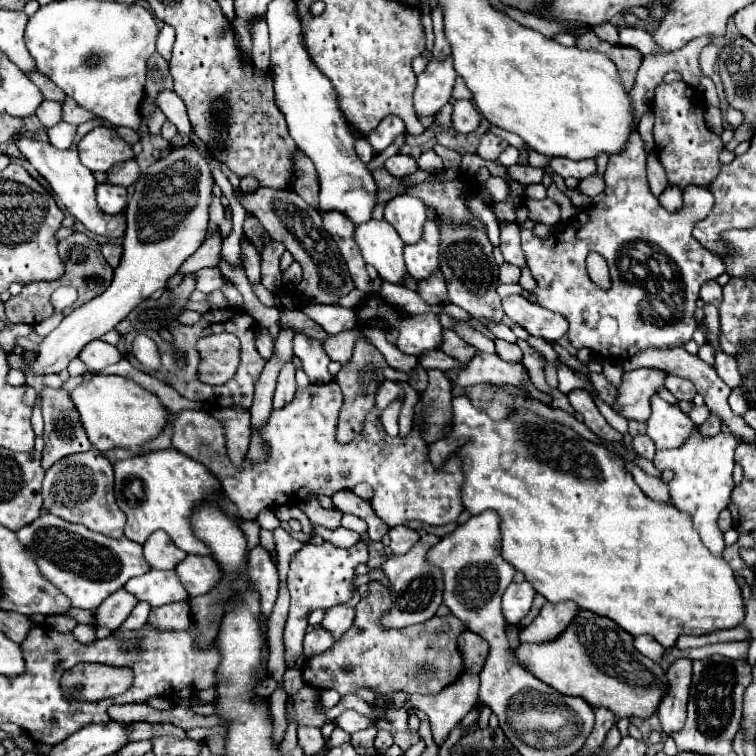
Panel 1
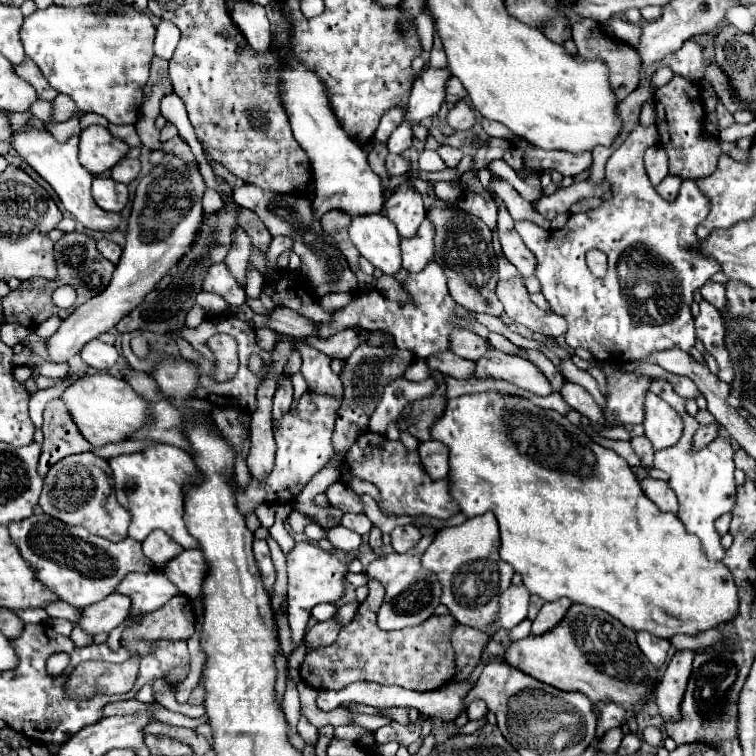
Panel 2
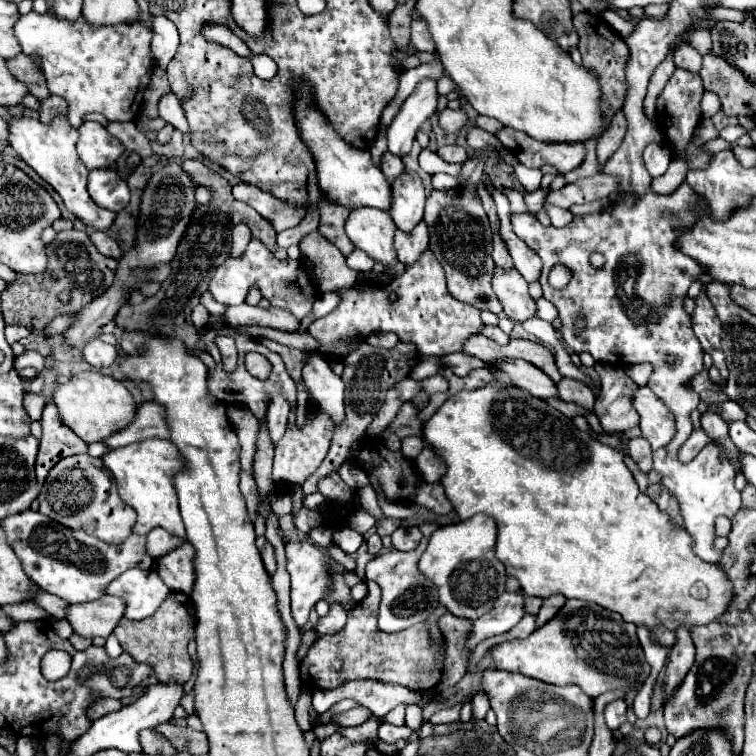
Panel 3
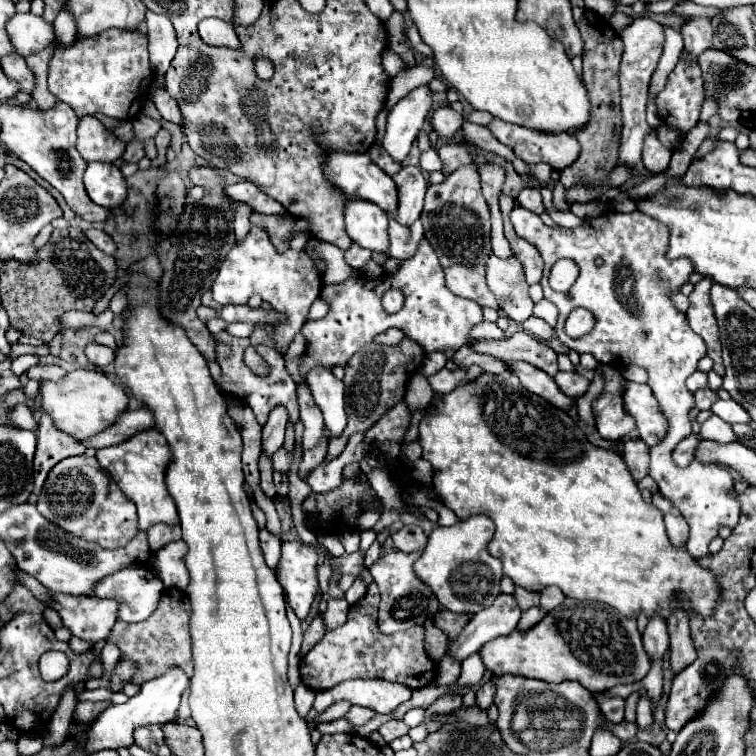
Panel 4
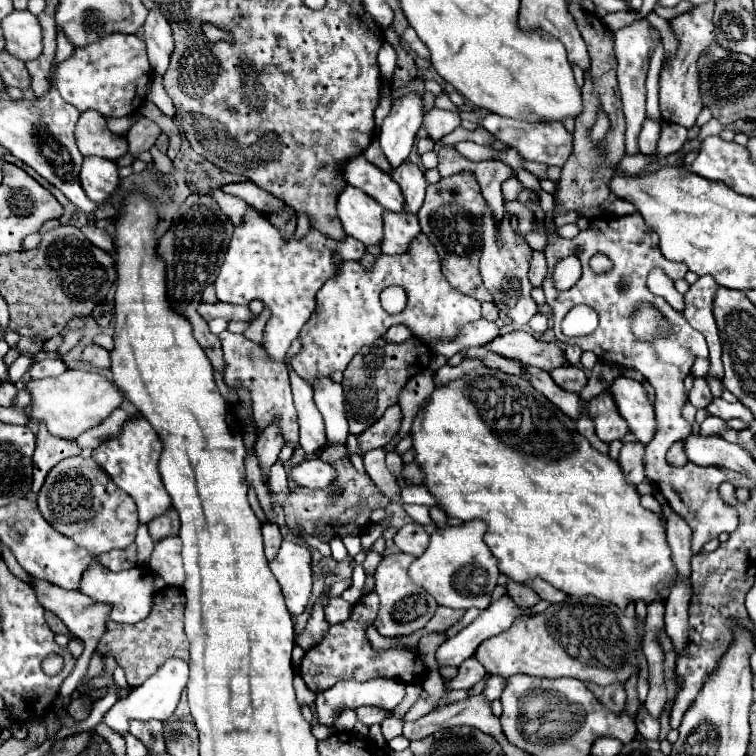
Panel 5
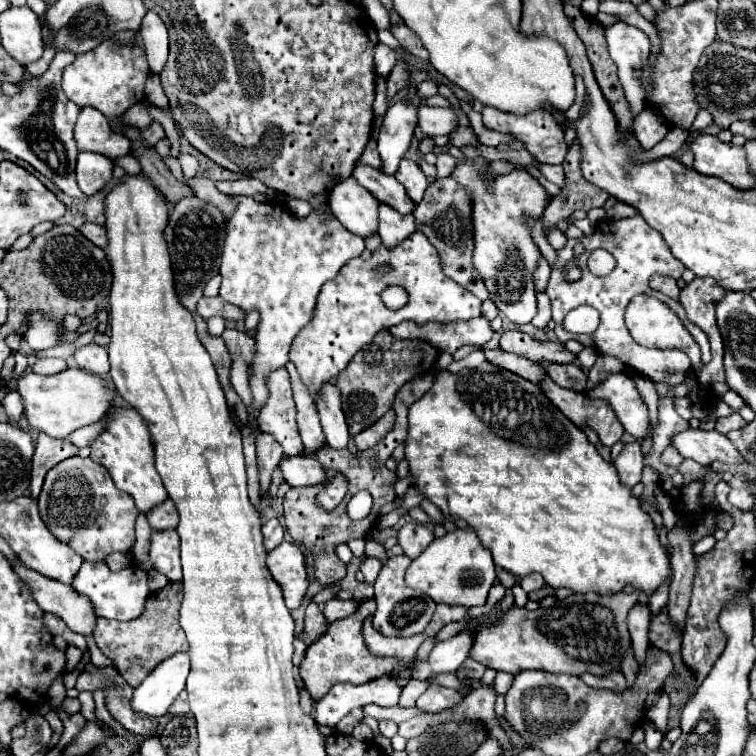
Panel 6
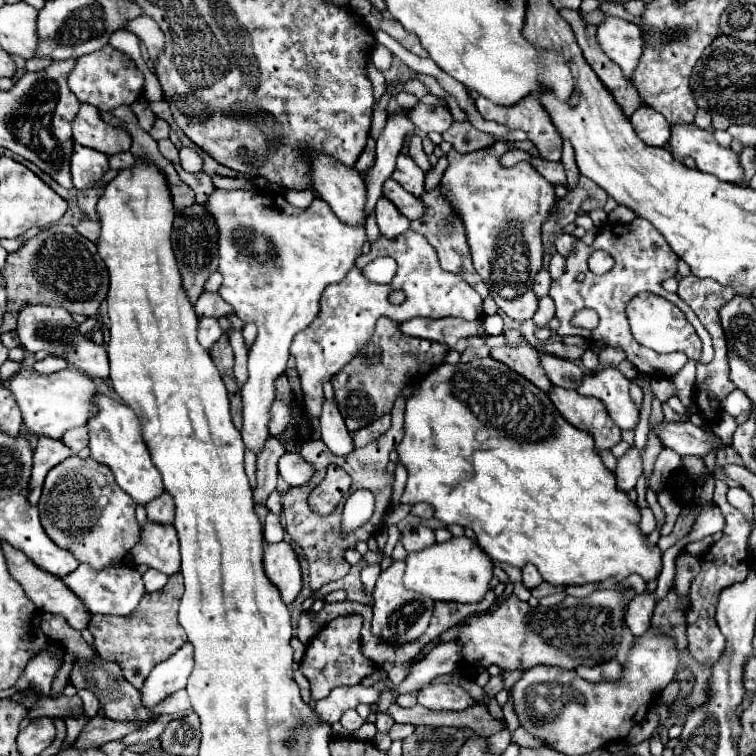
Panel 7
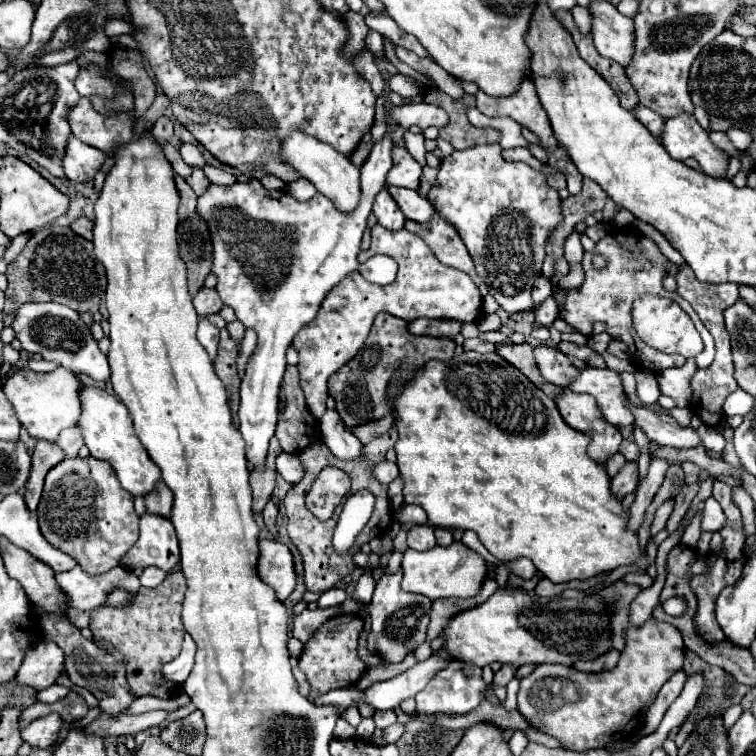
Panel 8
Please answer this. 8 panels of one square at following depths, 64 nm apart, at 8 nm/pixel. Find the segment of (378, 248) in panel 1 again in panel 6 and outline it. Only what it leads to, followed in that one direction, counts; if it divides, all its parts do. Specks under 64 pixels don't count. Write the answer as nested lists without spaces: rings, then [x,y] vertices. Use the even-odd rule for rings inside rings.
[[[352,176],[332,186],[330,210],[352,234],[362,238],[378,234],[378,200],[368,190],[362,190]]]

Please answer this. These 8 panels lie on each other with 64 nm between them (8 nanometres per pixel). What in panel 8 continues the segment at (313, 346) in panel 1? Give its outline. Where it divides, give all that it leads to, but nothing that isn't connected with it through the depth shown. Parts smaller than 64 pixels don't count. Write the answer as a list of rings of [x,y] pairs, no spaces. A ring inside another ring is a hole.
[[[326,410],[324,416],[318,420],[322,442],[330,448],[330,452],[340,460],[354,460],[360,458],[362,444],[350,430],[344,430],[344,422],[340,420],[336,410]]]

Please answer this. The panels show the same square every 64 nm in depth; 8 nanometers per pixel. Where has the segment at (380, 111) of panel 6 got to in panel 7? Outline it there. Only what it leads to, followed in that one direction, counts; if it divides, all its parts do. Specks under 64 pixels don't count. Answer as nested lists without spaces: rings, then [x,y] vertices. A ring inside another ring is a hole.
[[[368,62],[368,76],[370,76],[372,86],[374,86],[374,104],[378,104],[378,100],[382,98],[382,94],[384,94],[384,90],[386,90],[386,80],[384,80],[382,72],[378,72],[378,70],[374,68],[372,62]]]

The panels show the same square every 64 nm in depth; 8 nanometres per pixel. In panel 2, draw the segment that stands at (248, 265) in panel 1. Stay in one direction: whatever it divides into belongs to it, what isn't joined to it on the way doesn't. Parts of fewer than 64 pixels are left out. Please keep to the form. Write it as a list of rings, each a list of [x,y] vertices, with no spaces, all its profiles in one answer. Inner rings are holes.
[[[250,270],[248,274],[248,286],[246,286],[246,296],[248,298],[260,298],[262,286],[264,286],[264,278],[260,278],[262,274],[258,270]]]

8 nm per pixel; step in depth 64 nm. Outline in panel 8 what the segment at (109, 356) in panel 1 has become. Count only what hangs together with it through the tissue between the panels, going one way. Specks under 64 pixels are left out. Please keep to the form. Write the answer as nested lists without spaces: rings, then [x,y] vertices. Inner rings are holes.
[[[46,302],[46,304],[24,304],[12,324],[16,338],[22,348],[32,354],[42,354],[44,360],[58,362],[74,374],[86,374],[92,380],[108,380],[110,368],[106,354],[100,352],[98,342],[92,338],[90,328],[80,320],[80,314],[68,306]]]

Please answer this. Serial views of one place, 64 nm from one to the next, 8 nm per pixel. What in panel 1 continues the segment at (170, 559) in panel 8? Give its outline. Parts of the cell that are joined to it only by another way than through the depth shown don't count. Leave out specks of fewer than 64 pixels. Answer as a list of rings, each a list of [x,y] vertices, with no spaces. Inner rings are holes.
[[[186,556],[186,560],[178,564],[176,574],[192,598],[210,592],[222,580],[222,570],[212,556]]]

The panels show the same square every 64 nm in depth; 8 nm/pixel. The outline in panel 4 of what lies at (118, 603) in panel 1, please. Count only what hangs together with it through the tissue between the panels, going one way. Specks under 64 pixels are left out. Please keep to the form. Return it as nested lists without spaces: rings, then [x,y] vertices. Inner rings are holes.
[[[52,594],[54,602],[52,608],[60,614],[62,622],[72,630],[74,636],[88,640],[94,644],[96,640],[106,640],[110,636],[110,630],[114,622],[118,620],[118,602],[110,598],[74,598],[68,594]]]

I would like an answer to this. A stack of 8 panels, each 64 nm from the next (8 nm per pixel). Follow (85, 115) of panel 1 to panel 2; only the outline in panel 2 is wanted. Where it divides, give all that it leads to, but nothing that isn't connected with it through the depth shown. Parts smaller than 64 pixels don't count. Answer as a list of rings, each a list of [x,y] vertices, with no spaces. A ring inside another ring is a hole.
[[[54,100],[52,104],[54,104],[54,120],[48,122],[46,126],[66,122],[70,118],[82,118],[82,112],[76,108],[74,100]]]

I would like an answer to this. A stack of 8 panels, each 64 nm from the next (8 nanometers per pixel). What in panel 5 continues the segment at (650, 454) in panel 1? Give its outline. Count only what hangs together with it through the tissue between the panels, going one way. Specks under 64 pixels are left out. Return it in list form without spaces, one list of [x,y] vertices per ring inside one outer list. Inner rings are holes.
[[[638,440],[626,442],[626,444],[622,446],[622,450],[620,450],[618,462],[620,462],[622,470],[624,470],[626,480],[632,482],[632,484],[640,484],[640,482],[646,478],[642,458],[644,458],[644,444],[638,442]]]

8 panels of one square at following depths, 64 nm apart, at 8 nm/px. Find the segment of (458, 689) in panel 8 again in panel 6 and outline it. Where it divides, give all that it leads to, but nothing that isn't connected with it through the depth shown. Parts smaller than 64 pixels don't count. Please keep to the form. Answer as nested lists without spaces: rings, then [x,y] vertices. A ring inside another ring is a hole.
[[[432,678],[428,680],[428,684],[430,684],[428,690],[416,702],[416,708],[422,710],[422,712],[440,712],[440,710],[446,710],[452,704],[458,704],[462,700],[458,690],[442,688]]]

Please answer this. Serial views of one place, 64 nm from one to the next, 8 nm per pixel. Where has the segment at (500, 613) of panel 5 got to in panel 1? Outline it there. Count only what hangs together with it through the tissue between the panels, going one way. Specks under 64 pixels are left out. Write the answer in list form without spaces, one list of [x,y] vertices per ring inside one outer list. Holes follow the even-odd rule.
[[[512,582],[502,596],[502,612],[506,622],[516,626],[528,614],[534,596],[536,592],[530,582],[520,582],[520,584]]]

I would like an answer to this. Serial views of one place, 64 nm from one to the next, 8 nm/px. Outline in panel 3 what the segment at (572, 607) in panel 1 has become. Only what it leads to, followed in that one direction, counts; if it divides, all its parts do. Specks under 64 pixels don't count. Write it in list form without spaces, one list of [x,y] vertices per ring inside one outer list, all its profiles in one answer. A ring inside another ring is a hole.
[[[554,594],[554,596],[546,598],[542,608],[540,608],[540,612],[538,612],[538,616],[536,616],[536,628],[540,628],[546,622],[550,622],[558,614],[558,610],[564,606],[564,602],[566,602],[566,598],[562,594]]]

